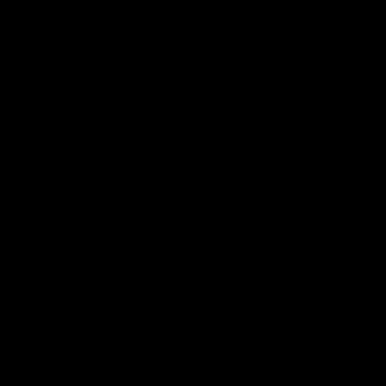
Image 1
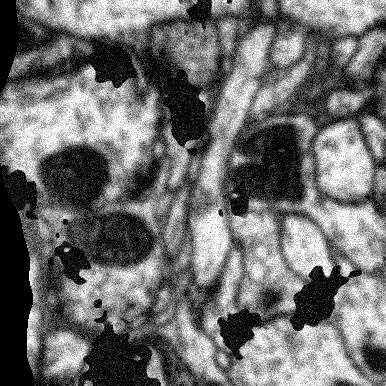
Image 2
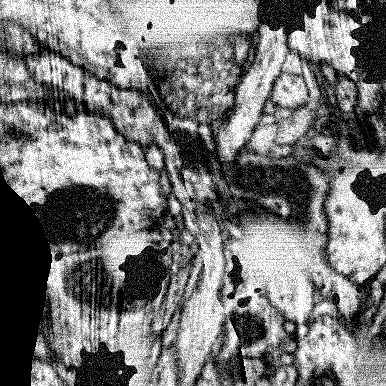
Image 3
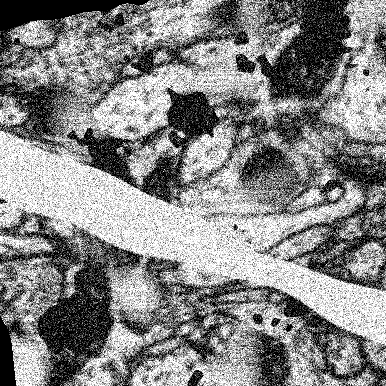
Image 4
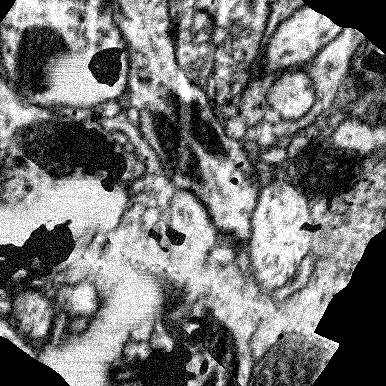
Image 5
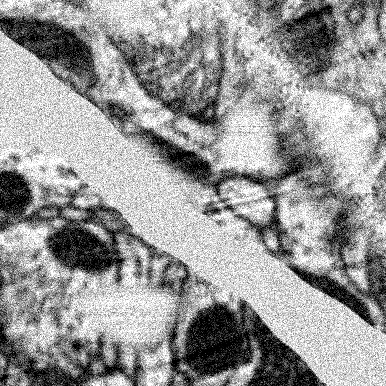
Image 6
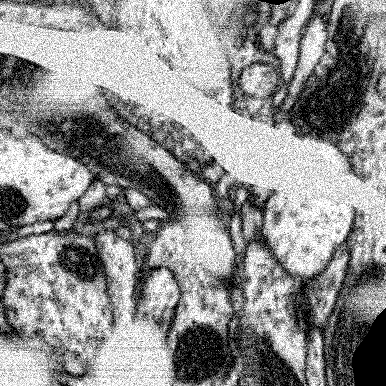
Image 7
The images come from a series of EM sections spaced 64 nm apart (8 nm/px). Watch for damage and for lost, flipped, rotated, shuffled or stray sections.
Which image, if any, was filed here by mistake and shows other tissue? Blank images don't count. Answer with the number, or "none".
none

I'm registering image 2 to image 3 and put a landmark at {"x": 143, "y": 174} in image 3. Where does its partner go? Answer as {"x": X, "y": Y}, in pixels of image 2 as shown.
{"x": 130, "y": 121}

